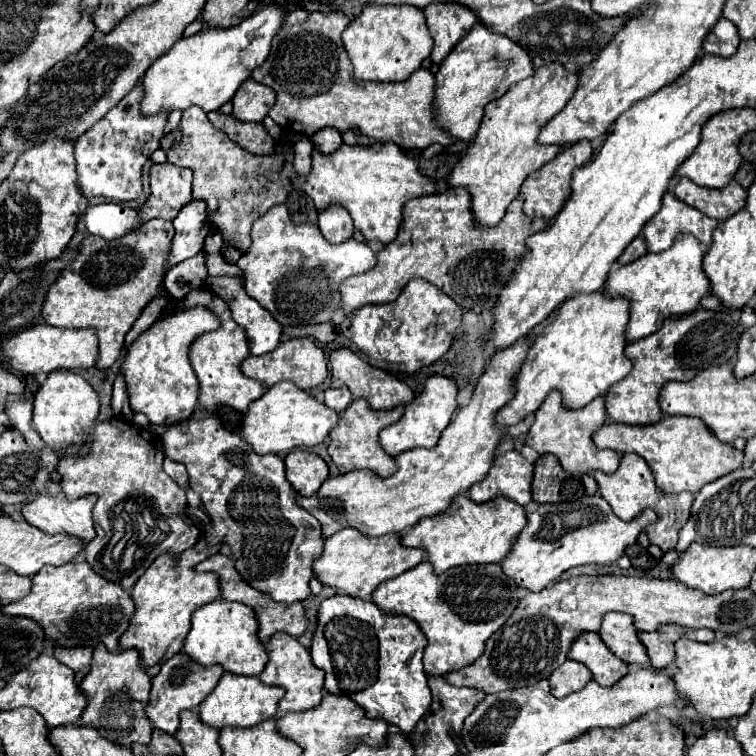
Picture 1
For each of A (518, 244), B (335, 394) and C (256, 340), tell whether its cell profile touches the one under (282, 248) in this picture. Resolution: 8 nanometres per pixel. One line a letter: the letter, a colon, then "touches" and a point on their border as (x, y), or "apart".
A: touches (350, 277)
B: apart
C: touches (260, 305)

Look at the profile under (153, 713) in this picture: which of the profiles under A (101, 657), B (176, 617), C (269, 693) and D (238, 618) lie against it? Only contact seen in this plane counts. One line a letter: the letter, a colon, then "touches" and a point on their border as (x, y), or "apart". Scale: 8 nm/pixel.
A: touches (147, 704)
B: touches (165, 660)
C: touches (211, 692)
D: touches (200, 663)

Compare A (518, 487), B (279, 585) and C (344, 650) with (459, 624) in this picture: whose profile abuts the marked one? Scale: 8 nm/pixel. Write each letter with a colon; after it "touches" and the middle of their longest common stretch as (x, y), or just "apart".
A: apart
B: apart
C: touches (417, 625)

